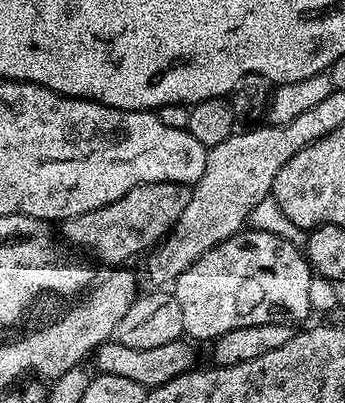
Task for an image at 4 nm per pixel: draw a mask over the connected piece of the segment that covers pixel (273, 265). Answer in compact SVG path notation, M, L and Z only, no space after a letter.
M245 229L242 236L228 238L222 244L210 248L176 278L174 297L178 312L181 313L184 334L192 340L197 340L196 338L215 340L234 328L246 328L288 316L284 314L293 314L296 318L309 317L310 280L313 276L314 271L308 265L301 247L270 232Z

